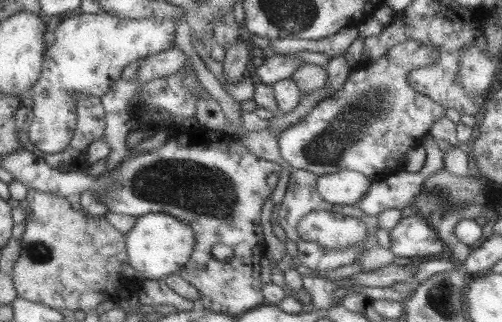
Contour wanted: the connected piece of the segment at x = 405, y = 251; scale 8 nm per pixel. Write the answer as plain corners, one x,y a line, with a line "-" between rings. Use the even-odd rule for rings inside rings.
410,212
389,232
392,239
389,249
397,257
430,257
445,249
437,231
424,218

